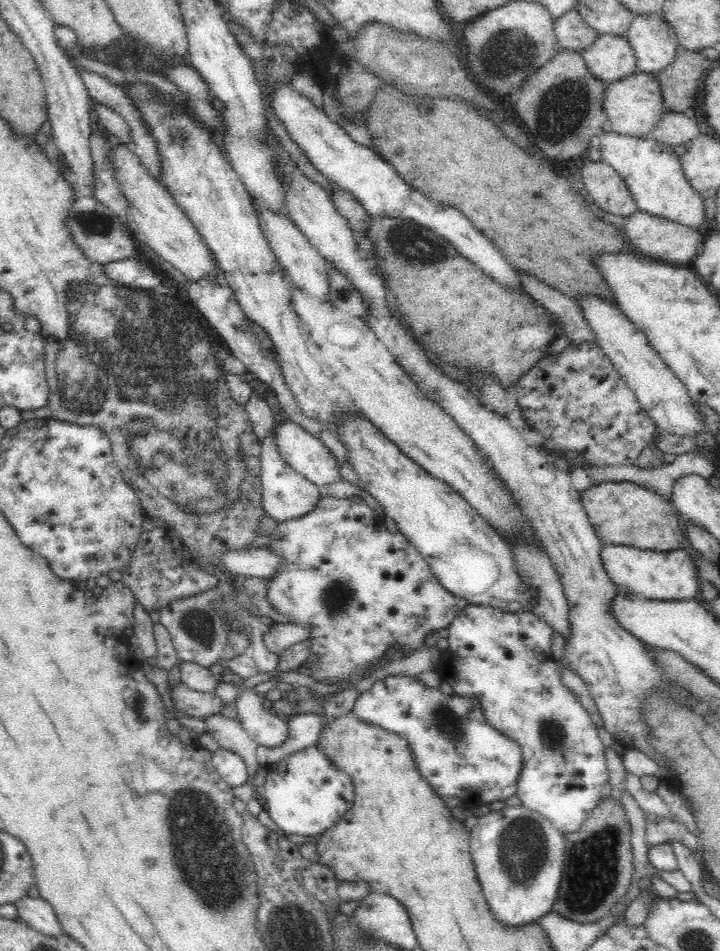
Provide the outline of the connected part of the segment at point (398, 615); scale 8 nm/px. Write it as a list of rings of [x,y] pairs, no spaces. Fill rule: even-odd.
[[[322,495],[316,503],[315,509],[308,511],[304,516],[282,522],[270,534],[269,538],[261,541],[261,544],[284,557],[284,566],[280,568],[280,571],[273,578],[267,579],[268,601],[270,601],[270,605],[276,611],[288,617],[288,623],[310,627],[310,636],[306,638],[306,642],[308,642],[308,655],[305,657],[304,663],[307,663],[309,660],[317,660],[317,663],[313,667],[313,673],[310,676],[314,677],[318,682],[332,684],[340,681],[348,682],[350,679],[361,680],[362,675],[364,675],[364,678],[370,676],[372,673],[370,670],[380,668],[384,661],[391,659],[391,654],[396,649],[400,649],[402,655],[408,656],[411,652],[426,647],[424,642],[426,635],[434,632],[434,630],[447,628],[452,620],[456,618],[456,615],[460,614],[466,608],[466,605],[468,605],[463,598],[453,596],[452,593],[440,584],[440,581],[436,581],[428,563],[419,553],[419,550],[400,531],[390,533],[386,529],[386,525],[384,525],[384,517],[374,514],[365,500],[358,496],[336,498]]]

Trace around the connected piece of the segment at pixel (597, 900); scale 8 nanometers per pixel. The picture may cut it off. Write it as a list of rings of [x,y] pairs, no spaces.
[[[613,798],[599,802],[591,816],[574,832],[564,835],[565,858],[552,911],[580,924],[597,922],[610,914],[628,892],[633,878],[631,824],[622,803]]]

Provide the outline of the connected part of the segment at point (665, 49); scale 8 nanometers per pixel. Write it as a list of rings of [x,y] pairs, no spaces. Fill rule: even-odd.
[[[661,12],[634,15],[625,37],[634,49],[637,71],[655,74],[674,62],[679,44]]]

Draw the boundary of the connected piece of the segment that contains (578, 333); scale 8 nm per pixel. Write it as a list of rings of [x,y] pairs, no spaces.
[[[518,272],[518,274],[520,274],[524,291],[562,322],[565,329],[564,336],[576,344],[596,343],[594,332],[584,319],[579,304],[557,288],[552,288],[546,282],[540,282],[538,278],[526,276],[524,272]]]

